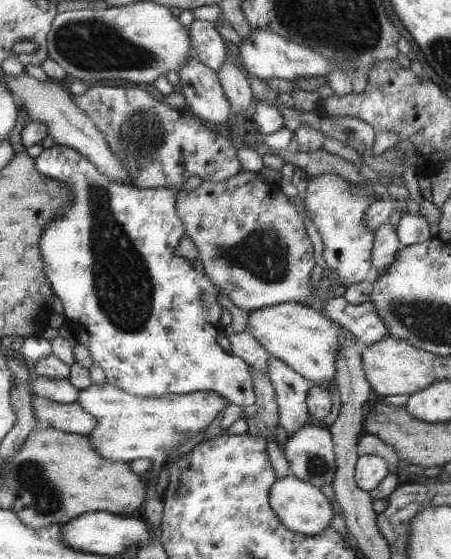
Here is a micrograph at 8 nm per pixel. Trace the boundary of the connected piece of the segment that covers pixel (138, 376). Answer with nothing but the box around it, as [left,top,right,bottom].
[34,146,256,405]

